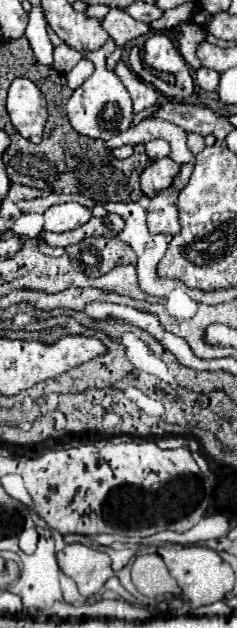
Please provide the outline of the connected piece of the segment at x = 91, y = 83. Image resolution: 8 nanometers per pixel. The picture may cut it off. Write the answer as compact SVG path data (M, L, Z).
M110 38L100 50L88 54L88 58L94 62L96 70L94 74L78 88L72 92L68 104L66 104L66 114L68 120L72 124L72 128L88 138L98 138L98 140L108 140L124 130L130 128L132 122L132 100L128 90L124 88L124 84L120 82L120 78L116 76L116 72L108 72L106 70L106 58L114 52L116 44Z

